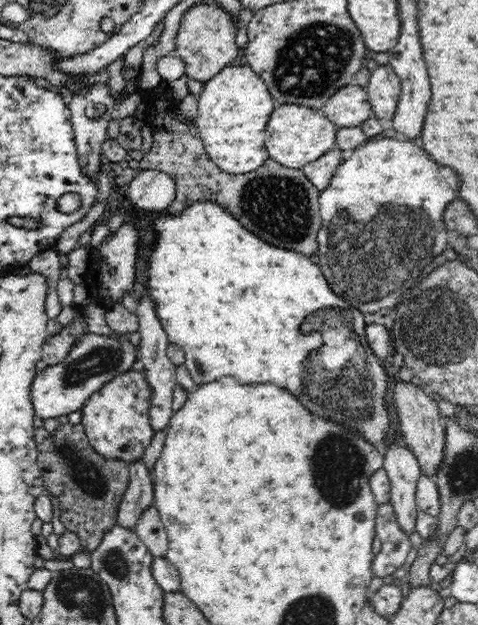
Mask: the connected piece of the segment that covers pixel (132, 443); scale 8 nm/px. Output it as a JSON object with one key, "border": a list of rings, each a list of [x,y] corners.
{"border":[[[128,370],[114,376],[82,404],[81,424],[96,452],[125,462],[142,458],[154,432],[148,419],[151,391],[142,372]]]}

